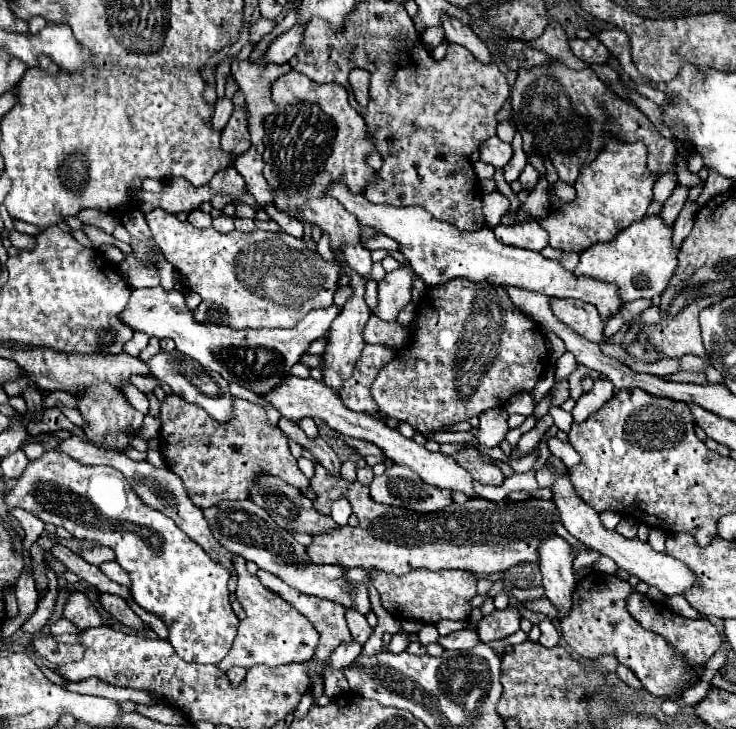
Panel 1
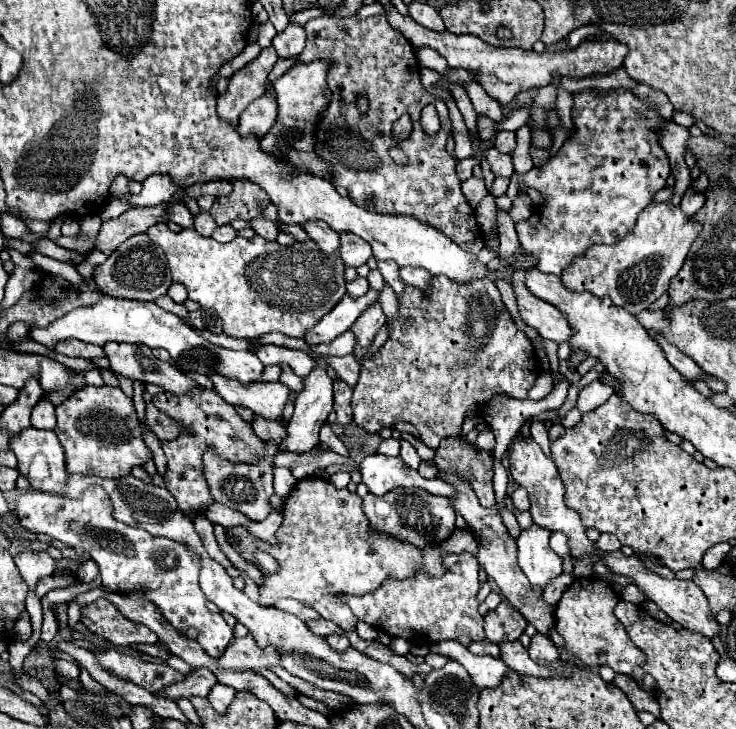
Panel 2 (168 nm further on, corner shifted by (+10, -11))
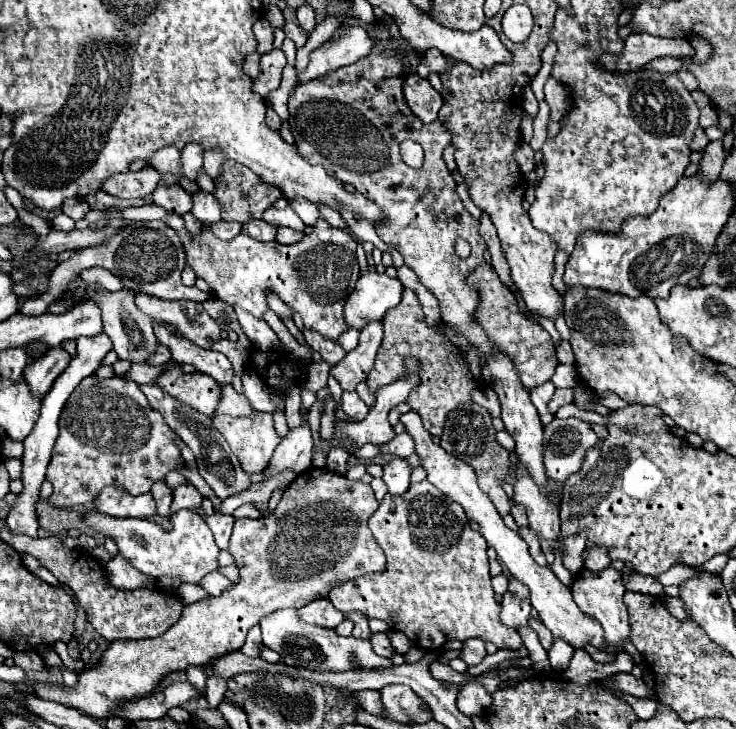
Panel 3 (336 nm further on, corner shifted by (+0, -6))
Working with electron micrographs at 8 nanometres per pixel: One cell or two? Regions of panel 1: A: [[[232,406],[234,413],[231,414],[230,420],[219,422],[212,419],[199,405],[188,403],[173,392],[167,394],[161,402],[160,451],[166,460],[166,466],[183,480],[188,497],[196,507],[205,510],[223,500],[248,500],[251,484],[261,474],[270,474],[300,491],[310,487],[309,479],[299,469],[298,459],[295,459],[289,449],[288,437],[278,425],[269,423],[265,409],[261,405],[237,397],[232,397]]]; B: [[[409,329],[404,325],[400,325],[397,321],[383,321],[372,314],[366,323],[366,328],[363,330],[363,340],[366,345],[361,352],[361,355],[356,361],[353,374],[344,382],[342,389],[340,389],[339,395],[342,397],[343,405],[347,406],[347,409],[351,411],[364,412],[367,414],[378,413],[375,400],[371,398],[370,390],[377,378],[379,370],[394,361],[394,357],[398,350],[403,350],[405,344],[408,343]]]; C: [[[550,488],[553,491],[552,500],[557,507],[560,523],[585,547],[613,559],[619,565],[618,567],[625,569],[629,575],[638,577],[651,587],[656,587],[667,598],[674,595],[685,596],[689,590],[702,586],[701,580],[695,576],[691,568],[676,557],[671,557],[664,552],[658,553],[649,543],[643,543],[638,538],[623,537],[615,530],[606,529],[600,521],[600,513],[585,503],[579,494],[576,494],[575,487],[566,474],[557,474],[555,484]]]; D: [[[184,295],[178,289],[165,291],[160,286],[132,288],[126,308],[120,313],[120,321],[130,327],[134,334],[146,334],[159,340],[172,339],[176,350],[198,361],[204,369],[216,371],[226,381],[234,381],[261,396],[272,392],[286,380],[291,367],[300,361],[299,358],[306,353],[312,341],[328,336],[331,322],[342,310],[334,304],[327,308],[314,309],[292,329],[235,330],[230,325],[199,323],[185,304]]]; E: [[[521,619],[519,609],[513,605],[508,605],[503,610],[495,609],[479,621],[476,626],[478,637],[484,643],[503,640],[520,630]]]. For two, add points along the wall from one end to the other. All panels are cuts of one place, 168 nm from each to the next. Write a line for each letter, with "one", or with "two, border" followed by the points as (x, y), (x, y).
A: one
B: two, border (366, 344), (386, 343), (395, 352)
C: one
D: one
E: one

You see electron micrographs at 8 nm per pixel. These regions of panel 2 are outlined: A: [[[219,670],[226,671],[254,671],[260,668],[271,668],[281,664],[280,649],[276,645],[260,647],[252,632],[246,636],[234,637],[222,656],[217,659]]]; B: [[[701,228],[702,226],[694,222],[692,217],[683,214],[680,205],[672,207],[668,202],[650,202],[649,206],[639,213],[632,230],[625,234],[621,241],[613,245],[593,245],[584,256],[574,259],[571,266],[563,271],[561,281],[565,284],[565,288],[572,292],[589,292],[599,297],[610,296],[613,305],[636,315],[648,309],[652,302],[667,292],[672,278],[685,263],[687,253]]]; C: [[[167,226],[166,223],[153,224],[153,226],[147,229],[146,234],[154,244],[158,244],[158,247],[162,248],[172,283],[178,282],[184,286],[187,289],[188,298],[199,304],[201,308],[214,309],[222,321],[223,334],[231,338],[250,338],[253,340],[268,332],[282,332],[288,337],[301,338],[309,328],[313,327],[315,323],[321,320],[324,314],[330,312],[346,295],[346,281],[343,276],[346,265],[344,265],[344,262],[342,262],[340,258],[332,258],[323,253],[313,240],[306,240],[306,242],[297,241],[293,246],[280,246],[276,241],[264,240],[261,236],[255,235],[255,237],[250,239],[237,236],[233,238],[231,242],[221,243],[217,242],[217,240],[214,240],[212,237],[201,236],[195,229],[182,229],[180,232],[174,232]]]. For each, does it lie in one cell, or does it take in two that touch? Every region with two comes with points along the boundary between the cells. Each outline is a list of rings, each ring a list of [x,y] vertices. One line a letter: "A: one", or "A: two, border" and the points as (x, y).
A: one
B: one
C: one

